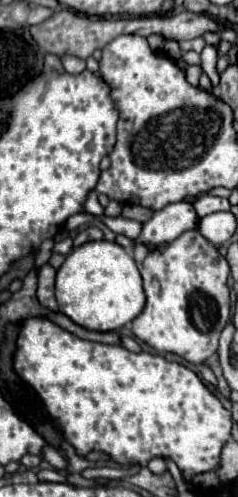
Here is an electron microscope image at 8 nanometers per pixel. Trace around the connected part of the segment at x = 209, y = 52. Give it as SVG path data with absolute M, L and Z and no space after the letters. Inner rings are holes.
M206 45L204 47L204 51L200 53L200 57L202 57L202 69L204 69L204 73L210 77L210 81L212 81L212 87L218 87L218 81L220 81L220 77L218 77L218 73L216 73L216 47L212 47L212 45Z

